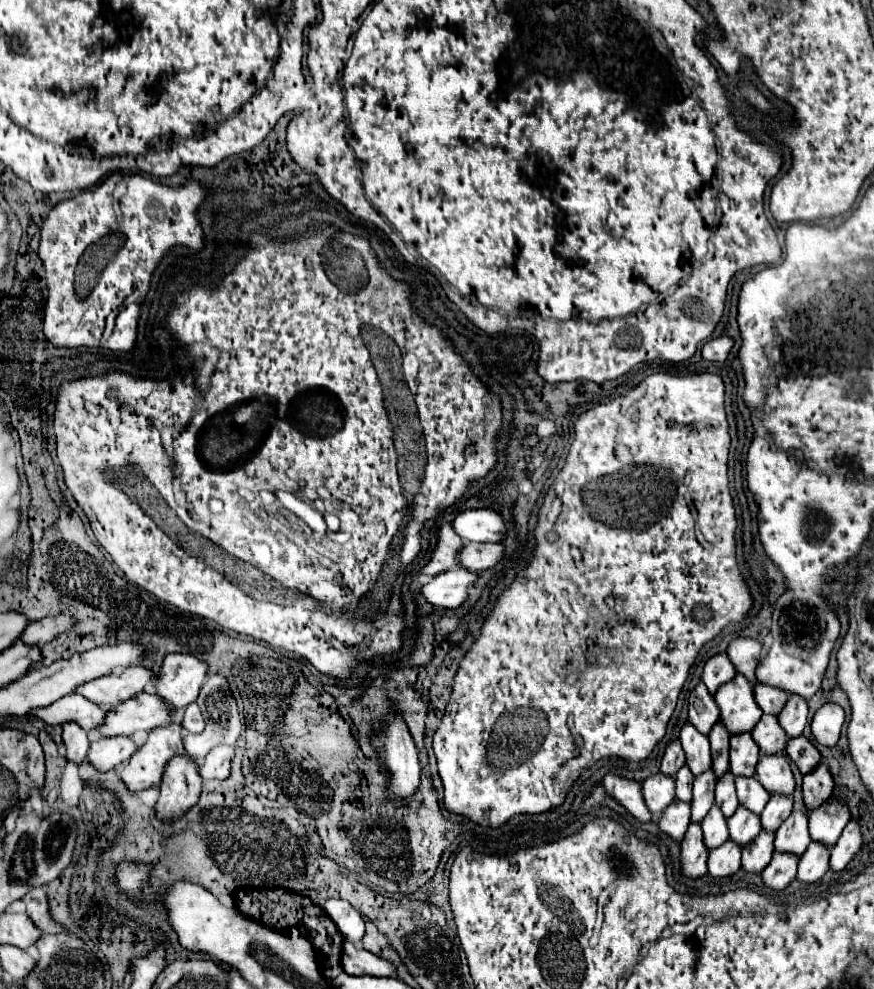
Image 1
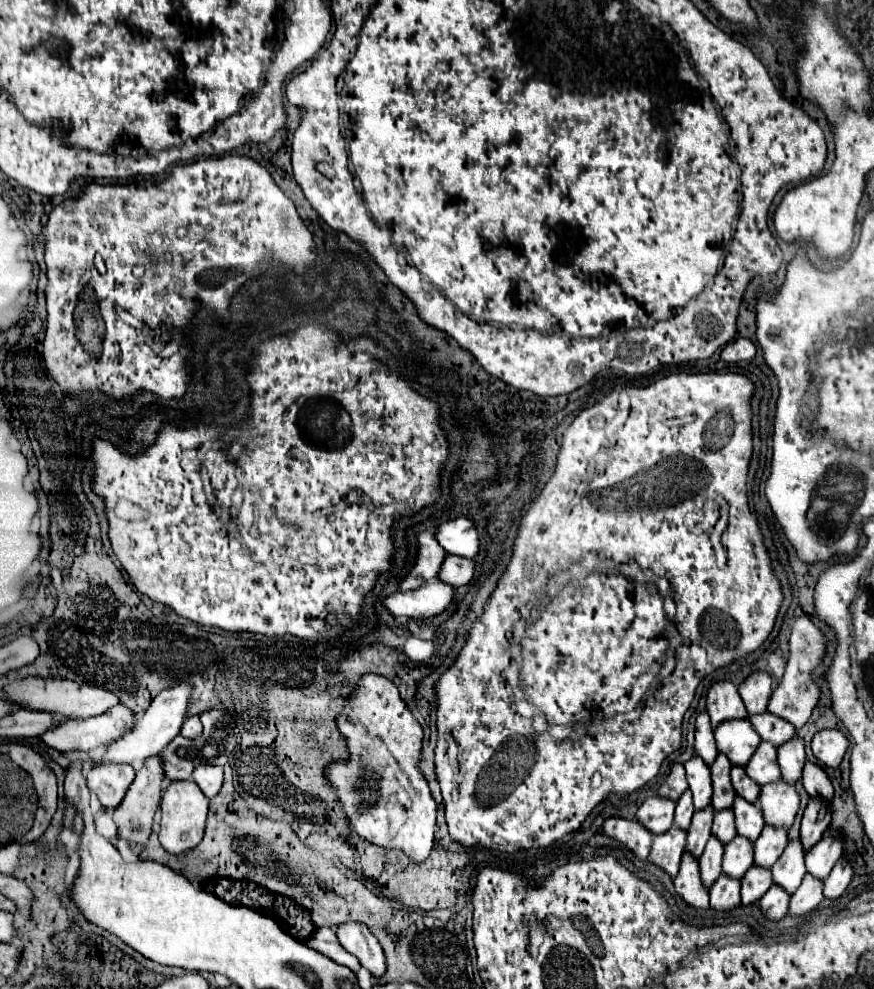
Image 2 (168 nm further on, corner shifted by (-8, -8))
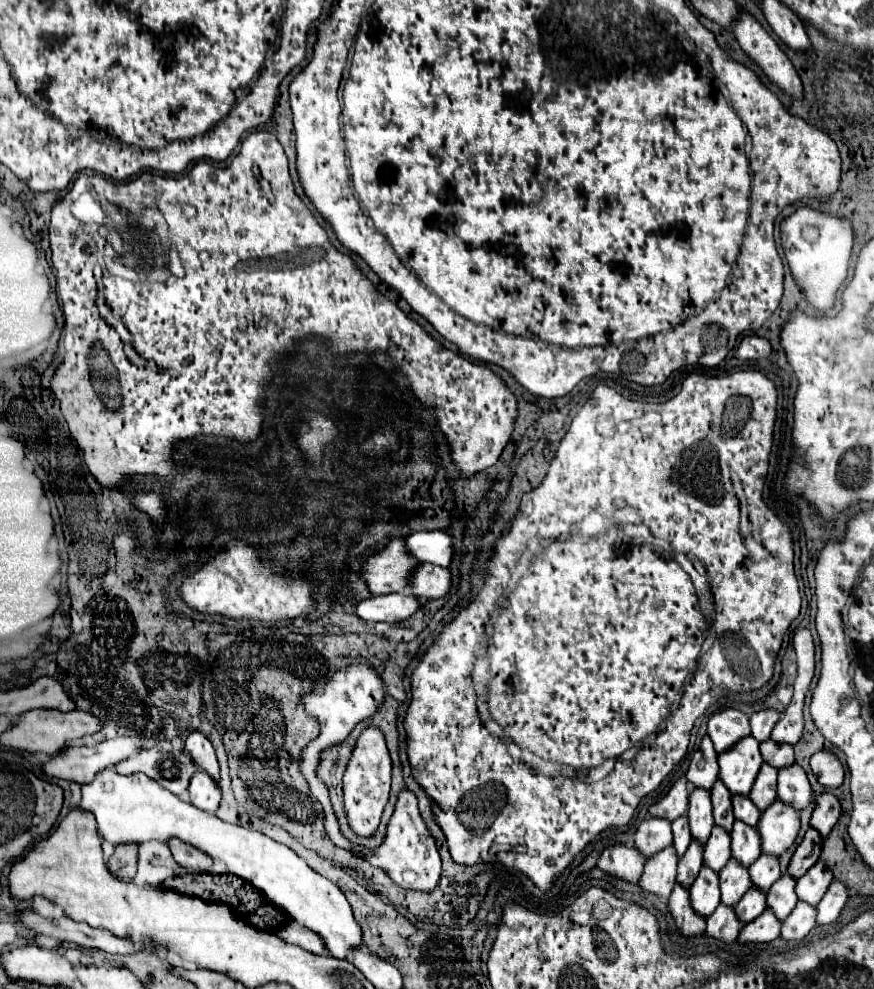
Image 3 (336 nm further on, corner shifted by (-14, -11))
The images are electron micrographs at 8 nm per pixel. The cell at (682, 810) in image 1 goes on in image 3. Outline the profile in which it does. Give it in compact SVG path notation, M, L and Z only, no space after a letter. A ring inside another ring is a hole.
M673 846L655 854L655 858L645 862L645 870L639 878L639 886L663 900L669 898L675 886L675 862L679 862Z

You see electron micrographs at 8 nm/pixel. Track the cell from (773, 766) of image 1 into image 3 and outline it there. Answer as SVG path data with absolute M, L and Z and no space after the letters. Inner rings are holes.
M775 800L775 806L761 814L757 832L761 836L761 852L781 856L797 838L799 814L795 814L791 806L783 806L783 802Z

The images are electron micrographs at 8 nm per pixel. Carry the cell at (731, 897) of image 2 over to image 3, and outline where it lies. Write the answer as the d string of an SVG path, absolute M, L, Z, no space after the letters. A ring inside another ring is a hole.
M719 904L717 910L715 910L715 914L711 914L711 918L707 918L705 936L721 940L725 944L731 944L737 938L737 934L739 934L741 928L743 926L739 926L739 920L735 920L733 908L727 908L727 906Z

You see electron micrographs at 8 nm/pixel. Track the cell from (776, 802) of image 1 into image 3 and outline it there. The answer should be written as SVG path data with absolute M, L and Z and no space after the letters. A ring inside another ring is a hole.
M761 854L755 864L749 866L751 886L759 892L767 892L771 884L781 876L779 872L779 858L767 858L767 854Z

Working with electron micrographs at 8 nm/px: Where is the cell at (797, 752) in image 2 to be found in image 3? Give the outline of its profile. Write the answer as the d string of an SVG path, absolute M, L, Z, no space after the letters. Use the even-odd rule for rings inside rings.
M793 764L791 768L783 768L777 778L777 800L783 804L793 806L795 810L805 810L811 800L813 792L803 768Z

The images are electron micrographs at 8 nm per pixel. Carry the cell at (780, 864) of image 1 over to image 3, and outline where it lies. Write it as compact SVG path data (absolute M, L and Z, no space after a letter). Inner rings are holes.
M767 910L755 918L755 922L749 922L747 926L741 928L737 942L739 944L769 944L779 936L781 930L781 922L775 922L775 918L771 918L771 914L767 914Z

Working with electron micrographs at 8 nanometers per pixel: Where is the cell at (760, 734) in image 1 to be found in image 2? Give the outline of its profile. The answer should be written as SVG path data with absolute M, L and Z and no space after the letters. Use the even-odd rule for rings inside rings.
M761 741L757 751L747 763L747 773L751 779L755 779L759 785L771 783L773 779L781 777L781 769L777 763L777 747L769 741Z

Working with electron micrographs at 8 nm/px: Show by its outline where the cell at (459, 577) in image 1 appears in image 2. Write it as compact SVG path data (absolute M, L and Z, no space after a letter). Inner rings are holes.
M429 581L415 591L395 593L385 599L385 607L395 617L411 617L411 619L429 619L433 615L443 613L453 605L455 589L449 583Z

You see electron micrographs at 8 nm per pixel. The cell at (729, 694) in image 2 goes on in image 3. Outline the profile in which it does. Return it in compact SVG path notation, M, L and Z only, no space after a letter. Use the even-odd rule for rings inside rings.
M727 708L709 720L707 734L713 740L715 752L723 754L723 752L731 750L741 738L751 734L749 718L745 714L741 714L739 710Z

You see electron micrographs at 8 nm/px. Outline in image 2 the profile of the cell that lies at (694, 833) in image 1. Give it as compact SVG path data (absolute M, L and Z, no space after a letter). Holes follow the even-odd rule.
M685 851L683 853L683 861L681 861L681 869L677 873L677 877L673 879L677 893L693 907L709 907L709 889L701 883L701 875L699 875L699 861L697 857L691 859L691 853Z

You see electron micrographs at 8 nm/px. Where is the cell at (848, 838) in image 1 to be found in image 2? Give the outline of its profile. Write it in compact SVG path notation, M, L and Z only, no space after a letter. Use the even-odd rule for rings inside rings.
M843 857L841 861L835 863L833 871L831 871L829 877L825 879L825 889L823 889L825 897L829 897L829 899L841 897L841 893L843 893L843 891L847 889L847 885L849 885L851 877L853 877L853 867L851 867L849 861Z

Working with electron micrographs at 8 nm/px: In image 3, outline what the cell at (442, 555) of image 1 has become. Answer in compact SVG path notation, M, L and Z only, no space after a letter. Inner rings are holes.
M393 538L377 554L371 554L359 572L359 578L367 584L371 594L387 594L403 590L403 578L407 570L417 566L407 554L403 554L403 538Z

